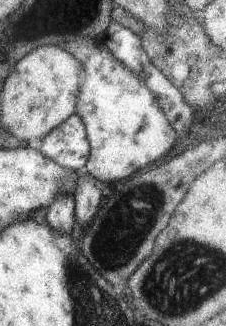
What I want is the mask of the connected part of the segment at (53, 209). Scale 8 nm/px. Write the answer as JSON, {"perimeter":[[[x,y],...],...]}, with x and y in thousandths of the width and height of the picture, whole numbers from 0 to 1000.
{"perimeter":[[[257,592],[177,663],[248,715],[310,721],[310,709],[336,684],[327,632],[323,598]]]}

